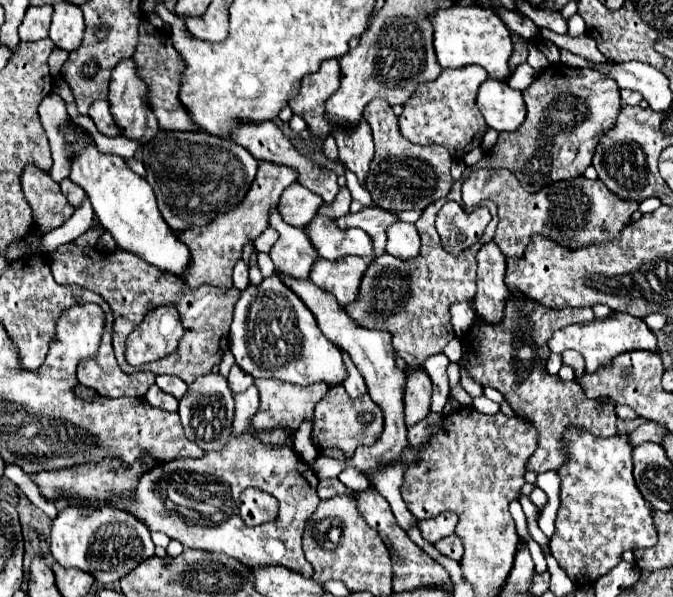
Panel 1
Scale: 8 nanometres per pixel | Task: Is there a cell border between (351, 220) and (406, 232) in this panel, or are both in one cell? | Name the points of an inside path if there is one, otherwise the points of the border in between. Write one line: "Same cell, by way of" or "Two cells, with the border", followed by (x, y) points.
Two cells, with the border (386, 252), (387, 230), (394, 223), (397, 223), (399, 220)

